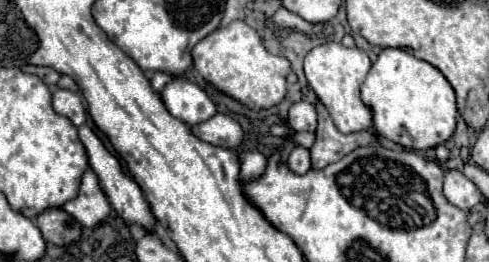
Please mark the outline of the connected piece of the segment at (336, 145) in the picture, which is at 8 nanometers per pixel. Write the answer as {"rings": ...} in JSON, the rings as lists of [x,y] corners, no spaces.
{"rings":[[[317,101],[315,107],[317,107],[319,123],[317,123],[317,131],[315,131],[315,143],[309,149],[313,169],[323,169],[323,167],[339,161],[339,159],[343,159],[343,155],[349,155],[357,147],[377,143],[377,135],[371,131],[359,131],[353,135],[343,135],[341,131],[337,131],[335,123],[331,121],[325,105],[321,101]]]}

